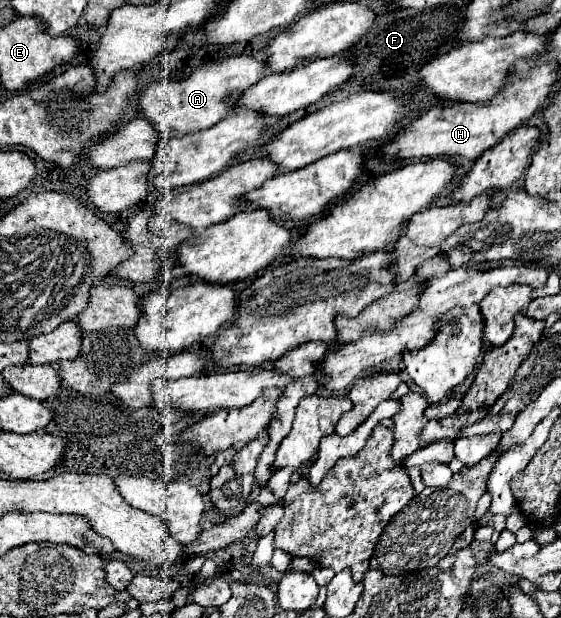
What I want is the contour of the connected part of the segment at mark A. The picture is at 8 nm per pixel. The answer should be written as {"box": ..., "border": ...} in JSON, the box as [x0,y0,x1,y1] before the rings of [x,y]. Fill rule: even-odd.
{"box":[136,56,266,138],"border":[[[234,56],[222,62],[210,62],[196,68],[190,76],[182,80],[156,80],[140,92],[136,100],[138,112],[156,126],[160,136],[174,138],[180,134],[196,132],[214,126],[218,120],[226,118],[232,108],[232,100],[240,96],[246,88],[258,82],[266,74],[266,64],[252,56]]]}

